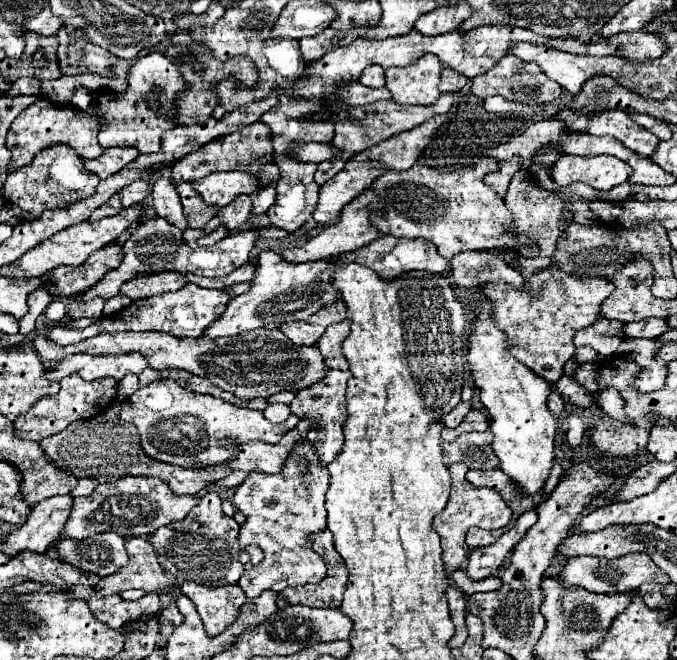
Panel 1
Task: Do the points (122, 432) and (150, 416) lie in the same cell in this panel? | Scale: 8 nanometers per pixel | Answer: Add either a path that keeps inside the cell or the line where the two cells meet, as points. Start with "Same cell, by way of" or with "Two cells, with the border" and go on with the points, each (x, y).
Two cells, with the border (121, 401), (122, 406), (119, 418), (123, 422), (134, 424), (138, 428), (139, 440), (144, 455), (150, 456), (154, 460)

